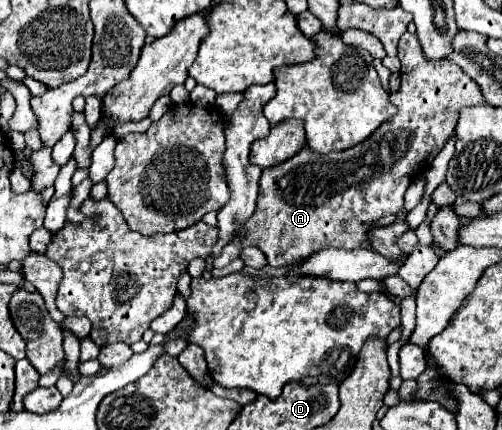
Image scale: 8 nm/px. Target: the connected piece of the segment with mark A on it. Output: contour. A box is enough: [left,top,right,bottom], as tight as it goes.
[213,32,483,268]

